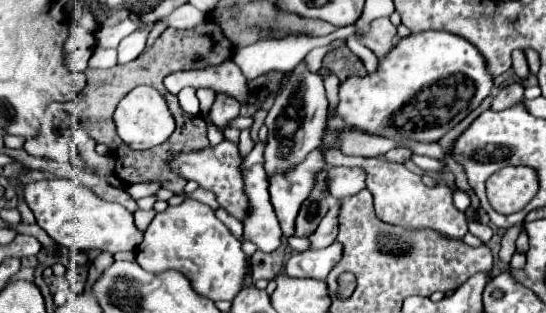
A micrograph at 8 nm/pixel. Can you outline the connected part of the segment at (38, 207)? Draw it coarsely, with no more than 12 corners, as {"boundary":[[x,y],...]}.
{"boundary":[[73,179],[25,185],[35,221],[75,253],[135,251],[133,213]]}

